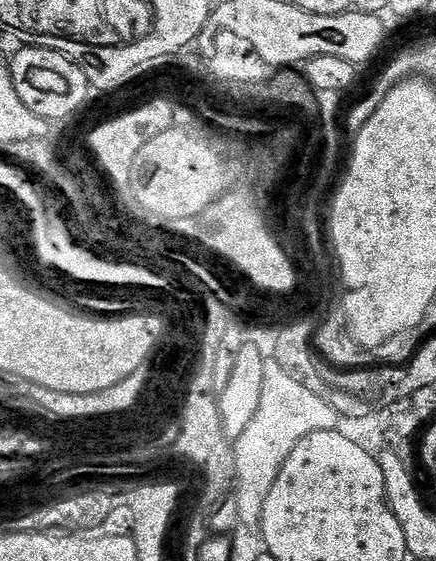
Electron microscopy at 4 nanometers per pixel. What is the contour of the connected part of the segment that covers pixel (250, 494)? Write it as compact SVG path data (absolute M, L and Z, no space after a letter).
M264 360L261 401L248 427L233 441L236 461L233 499L235 497L235 509L243 524L233 534L236 542L249 540L251 529L258 530L262 526L265 499L269 491L273 491L273 483L277 483L277 475L281 475L285 459L293 455L293 447L297 447L297 443L301 443L301 439L309 435L340 428L339 413L330 403L332 402L317 390L297 383L275 360Z

